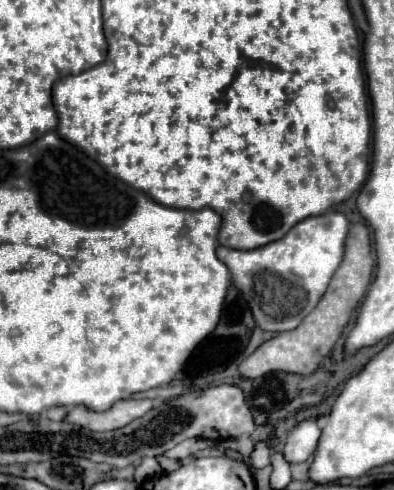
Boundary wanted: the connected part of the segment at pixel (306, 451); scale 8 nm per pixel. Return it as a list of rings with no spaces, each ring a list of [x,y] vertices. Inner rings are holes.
[[[301,420],[295,428],[287,434],[283,444],[283,456],[287,462],[305,462],[317,448],[321,430],[315,420]]]

